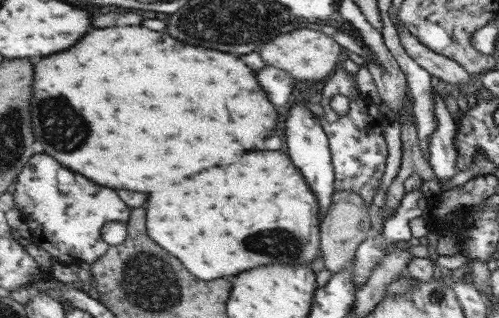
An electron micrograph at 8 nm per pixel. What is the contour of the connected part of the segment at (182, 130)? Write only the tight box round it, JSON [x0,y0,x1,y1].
[31,26,277,192]

